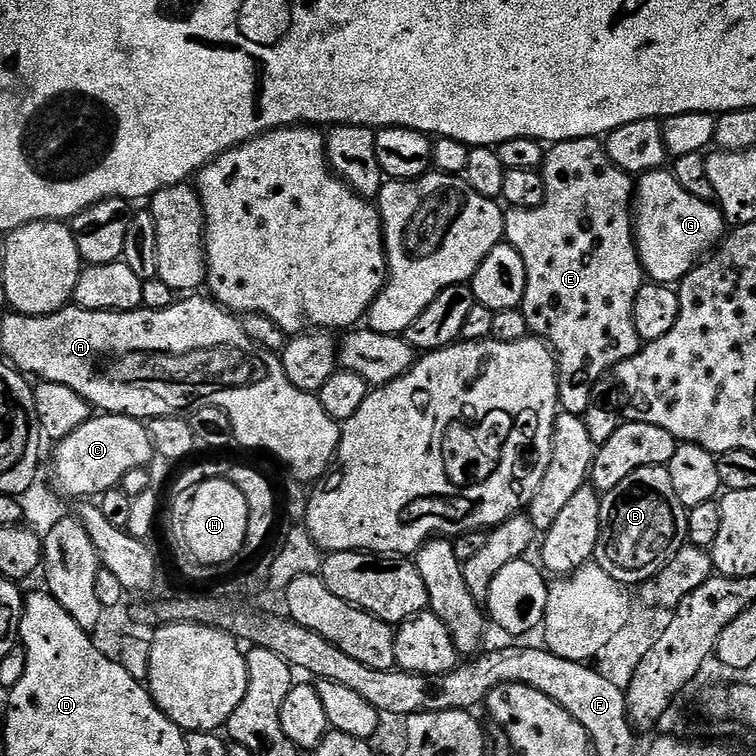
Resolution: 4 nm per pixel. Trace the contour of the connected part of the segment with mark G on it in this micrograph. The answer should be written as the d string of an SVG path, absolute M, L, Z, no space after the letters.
M657 170L643 173L635 185L634 231L640 249L640 263L644 265L647 279L676 286L705 254L711 253L721 243L726 221L723 212L711 199L695 196L677 178L675 171Z

